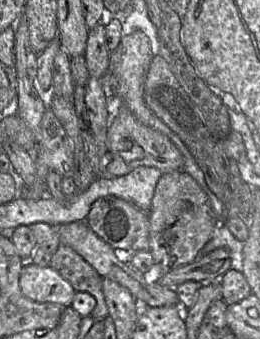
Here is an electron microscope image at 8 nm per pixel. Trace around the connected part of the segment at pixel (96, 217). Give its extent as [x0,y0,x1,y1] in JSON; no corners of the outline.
[86,196,149,255]

